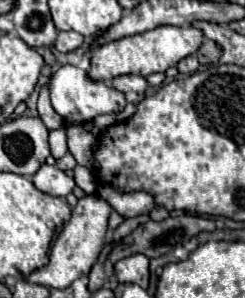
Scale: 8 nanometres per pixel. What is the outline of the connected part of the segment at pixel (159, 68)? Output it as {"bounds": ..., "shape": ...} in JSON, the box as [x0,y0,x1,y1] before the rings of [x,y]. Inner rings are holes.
{"bounds":[88,25,204,81],"shape":[[[162,25],[152,31],[144,31],[138,35],[130,35],[126,39],[118,39],[114,43],[106,43],[92,53],[92,65],[88,75],[96,81],[110,81],[118,75],[142,75],[148,77],[152,73],[164,73],[168,67],[174,67],[180,59],[198,51],[204,33],[196,27],[174,27]]]}

